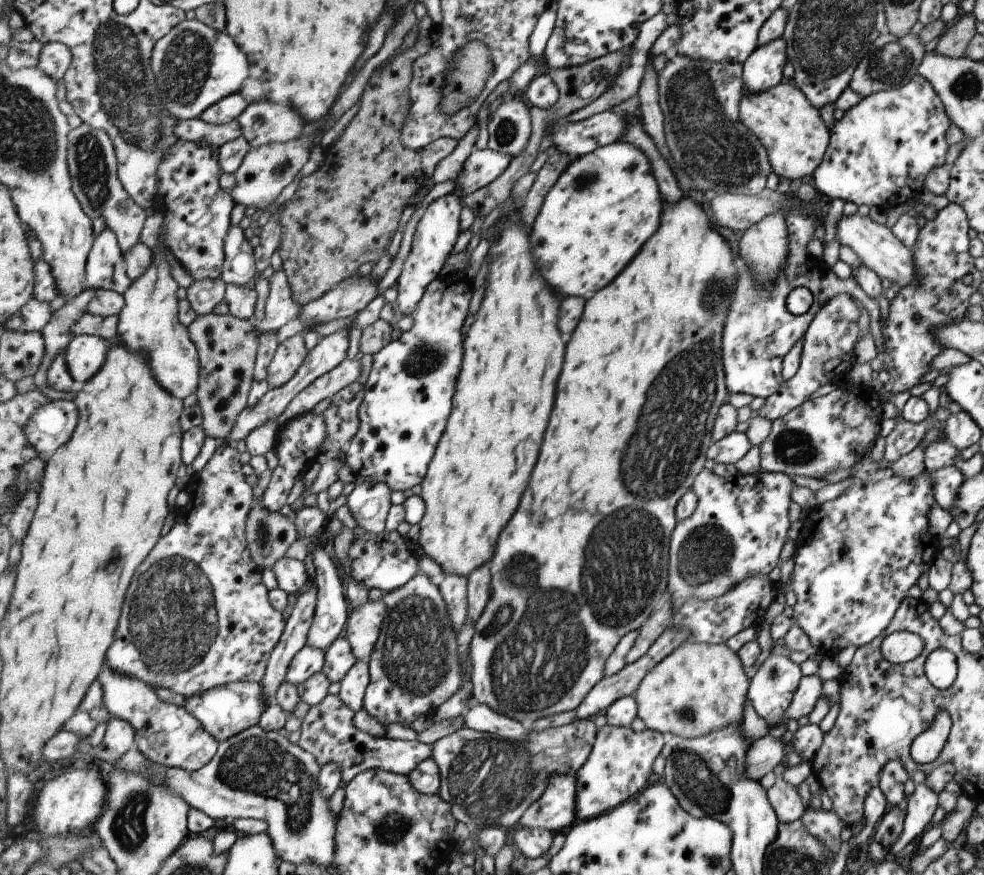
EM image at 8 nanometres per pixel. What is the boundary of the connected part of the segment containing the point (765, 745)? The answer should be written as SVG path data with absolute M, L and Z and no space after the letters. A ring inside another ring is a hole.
M775 733L752 740L745 753L744 769L747 778L759 779L767 772L771 772L779 762L785 760L785 745Z

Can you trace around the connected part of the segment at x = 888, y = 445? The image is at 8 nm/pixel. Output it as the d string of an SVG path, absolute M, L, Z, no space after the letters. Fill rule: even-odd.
M927 416L918 423L902 421L894 424L891 432L884 438L884 460L890 463L911 452L921 442L932 419L933 416Z

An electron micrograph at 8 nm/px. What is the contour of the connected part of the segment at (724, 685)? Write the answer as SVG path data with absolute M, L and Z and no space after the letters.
M689 640L644 676L635 698L638 702L638 717L645 722L647 728L692 739L745 722L745 714L749 714L748 690L749 670L745 670L744 663L740 662L737 650L730 650L725 643L712 645Z

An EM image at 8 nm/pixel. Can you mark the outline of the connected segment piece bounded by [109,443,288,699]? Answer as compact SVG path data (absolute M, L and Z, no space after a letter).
M218 443L209 462L185 487L189 501L183 509L178 511L177 523L172 526L164 537L160 538L156 548L152 550L151 556L141 564L141 570L137 570L137 578L133 578L133 586L129 586L129 598L125 600L125 610L123 610L123 616L121 616L121 626L117 630L117 640L109 648L109 666L113 666L113 670L124 675L131 675L133 678L152 687L167 688L187 699L231 683L262 682L268 669L271 654L276 646L280 644L280 638L284 634L284 628L288 621L283 618L281 611L277 610L270 601L270 590L263 580L264 569L254 561L252 552L248 547L246 524L249 513L252 511L253 488L251 488L252 479L243 474L243 470L241 470L241 460L239 458L241 458L241 454L237 452L235 446Z

